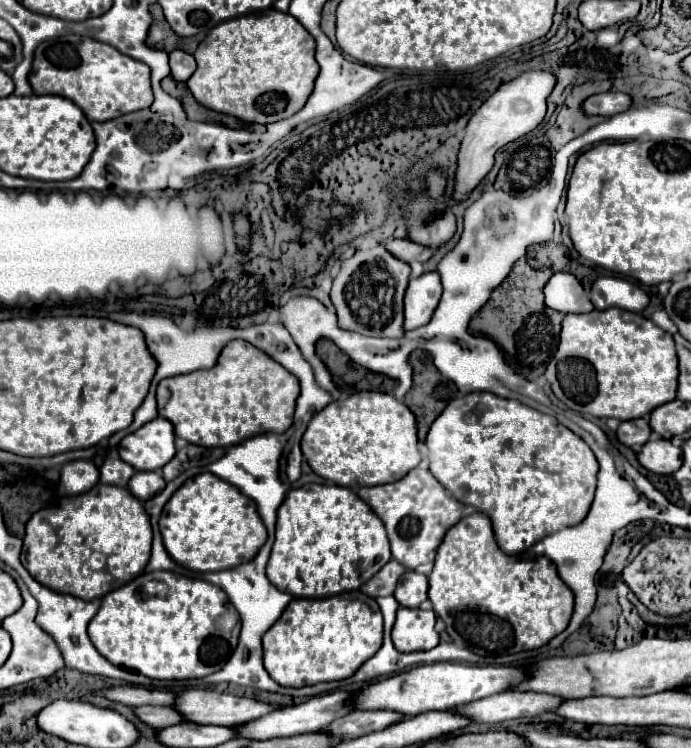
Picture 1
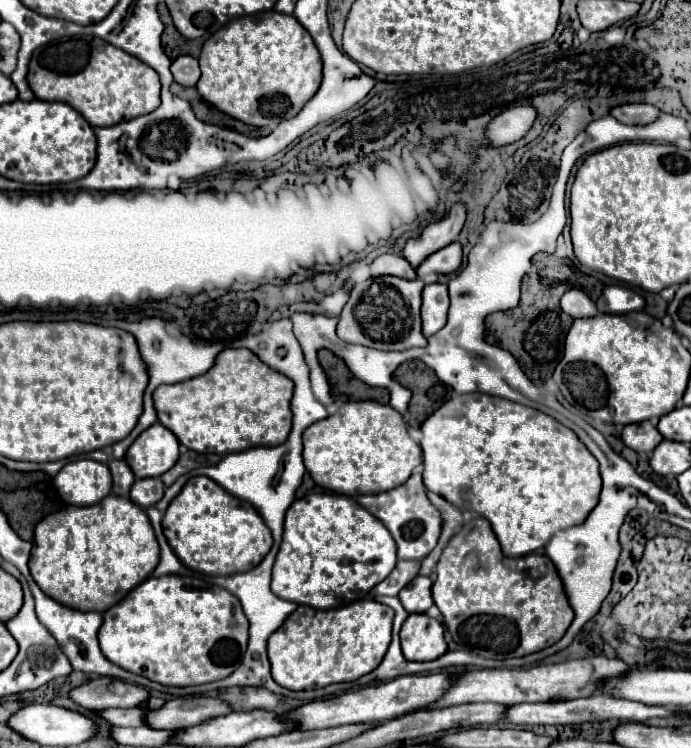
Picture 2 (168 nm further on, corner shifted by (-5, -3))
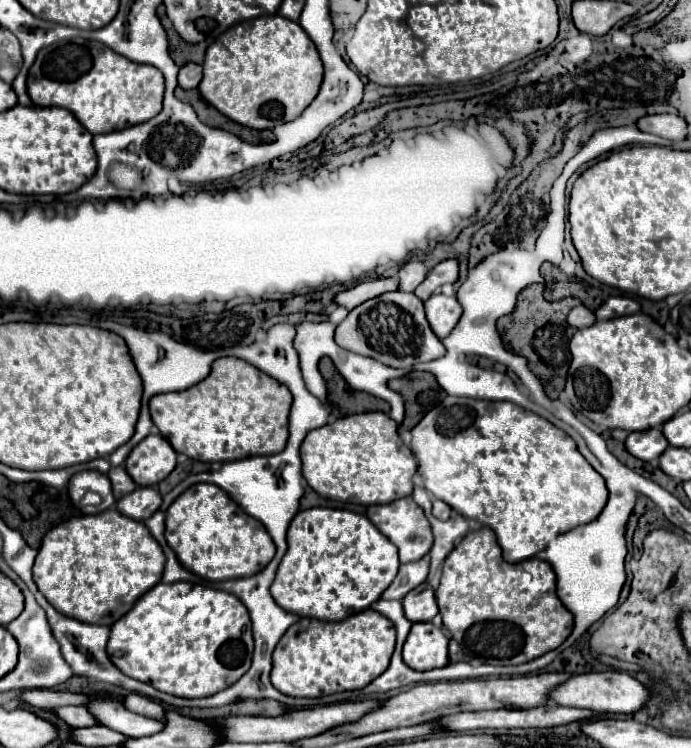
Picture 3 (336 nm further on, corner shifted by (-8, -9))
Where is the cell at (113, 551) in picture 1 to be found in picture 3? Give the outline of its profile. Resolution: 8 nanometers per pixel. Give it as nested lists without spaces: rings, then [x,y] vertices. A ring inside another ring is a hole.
[[[108,509],[100,515],[80,515],[52,527],[34,563],[34,583],[52,607],[70,619],[110,627],[154,585],[164,571],[164,553],[142,521]]]

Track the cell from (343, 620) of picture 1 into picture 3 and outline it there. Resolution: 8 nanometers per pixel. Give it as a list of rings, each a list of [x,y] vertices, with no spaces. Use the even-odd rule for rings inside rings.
[[[366,609],[338,623],[300,619],[278,641],[272,661],[272,685],[290,697],[320,697],[366,687],[388,669],[396,631],[378,611]]]

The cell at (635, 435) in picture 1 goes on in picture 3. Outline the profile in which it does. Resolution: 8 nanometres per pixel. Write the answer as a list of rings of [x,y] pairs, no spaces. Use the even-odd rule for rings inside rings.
[[[648,429],[648,431],[634,431],[626,437],[626,449],[630,455],[642,461],[658,459],[670,443],[662,435],[660,429]]]

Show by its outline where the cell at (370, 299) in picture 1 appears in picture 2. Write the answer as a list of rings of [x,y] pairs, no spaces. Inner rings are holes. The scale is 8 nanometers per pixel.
[[[383,275],[383,277],[371,277],[371,283],[355,283],[349,301],[345,303],[341,315],[339,315],[339,325],[337,325],[337,335],[347,341],[347,343],[357,343],[373,349],[383,349],[383,351],[403,351],[411,347],[425,347],[427,341],[421,333],[421,319],[419,319],[419,307],[421,307],[421,289],[423,281],[407,281],[399,279],[393,275]]]

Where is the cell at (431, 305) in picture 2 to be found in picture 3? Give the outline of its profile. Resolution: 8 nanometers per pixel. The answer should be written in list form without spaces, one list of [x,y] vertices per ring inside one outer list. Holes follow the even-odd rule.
[[[432,295],[426,303],[426,317],[432,327],[432,331],[438,337],[448,337],[458,319],[462,317],[462,307],[456,297],[446,297],[446,295]]]

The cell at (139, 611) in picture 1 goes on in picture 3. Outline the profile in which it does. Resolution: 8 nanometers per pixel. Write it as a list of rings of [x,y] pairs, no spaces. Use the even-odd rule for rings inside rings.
[[[158,583],[144,593],[134,607],[110,629],[108,657],[128,677],[176,697],[210,697],[234,685],[248,669],[254,643],[248,609],[226,591],[196,583]]]

